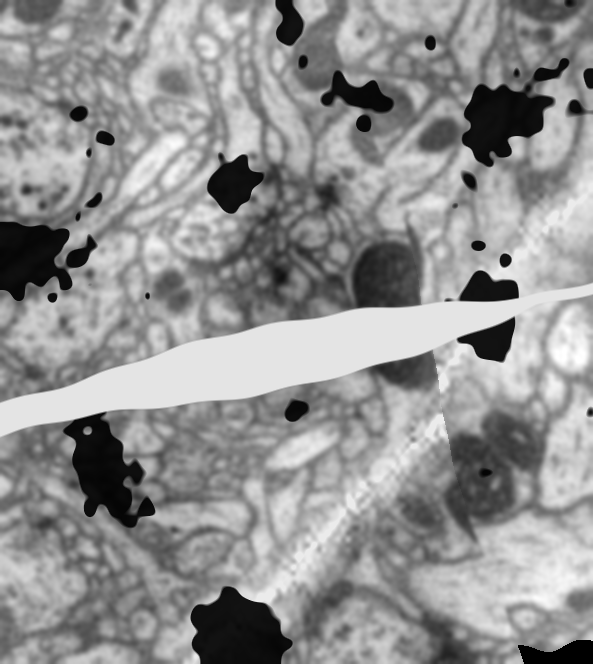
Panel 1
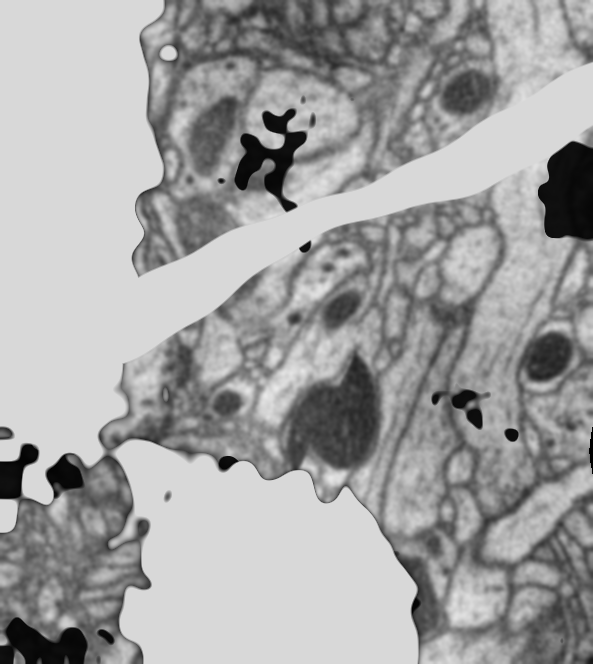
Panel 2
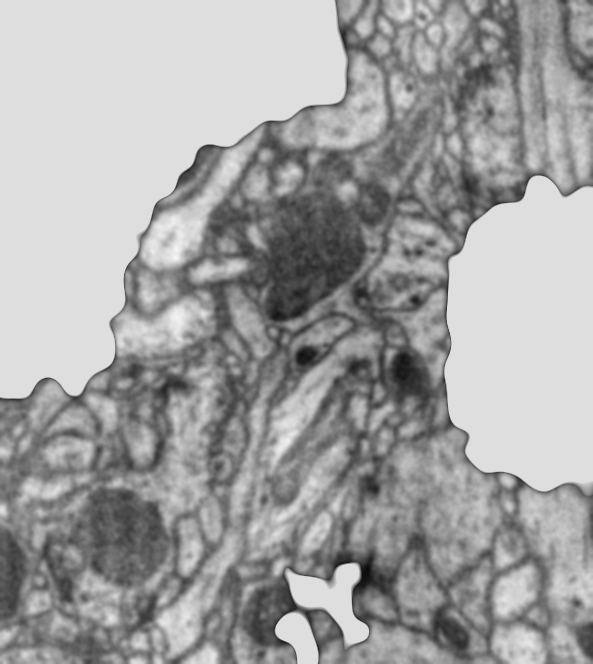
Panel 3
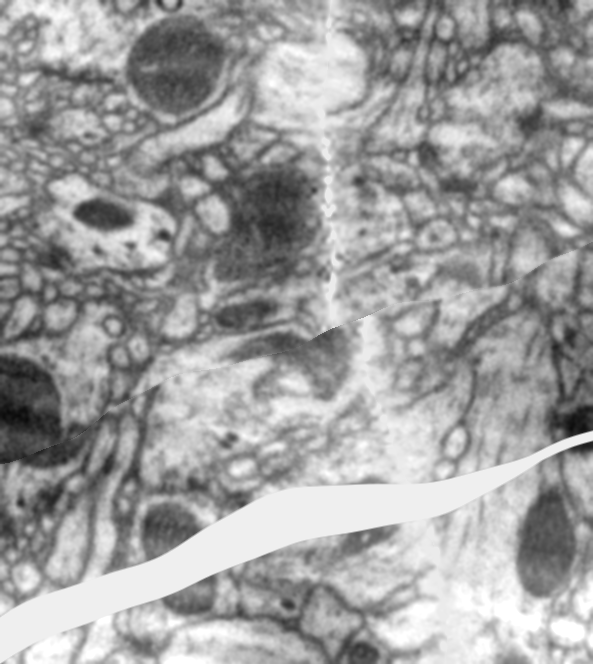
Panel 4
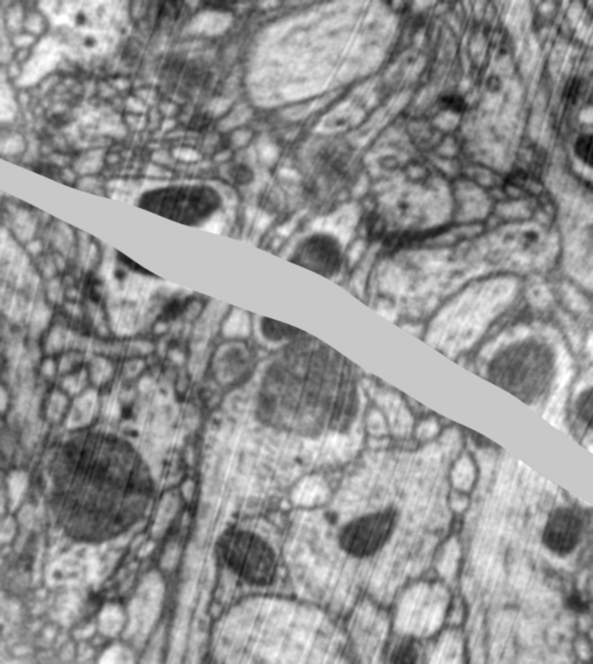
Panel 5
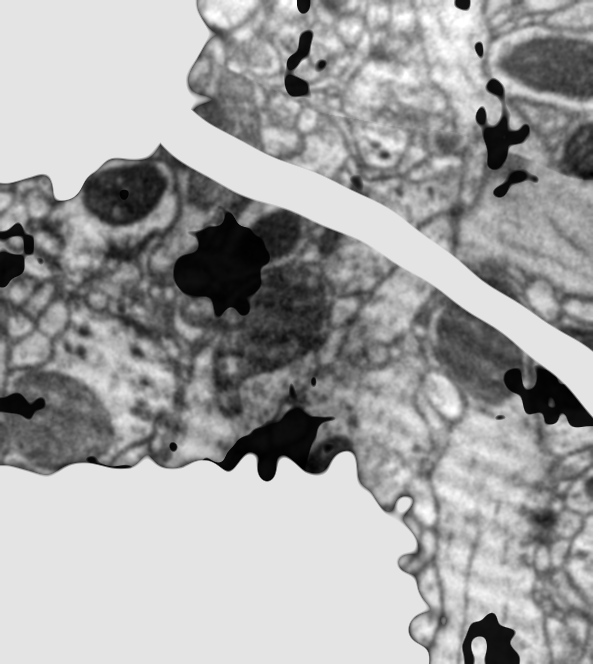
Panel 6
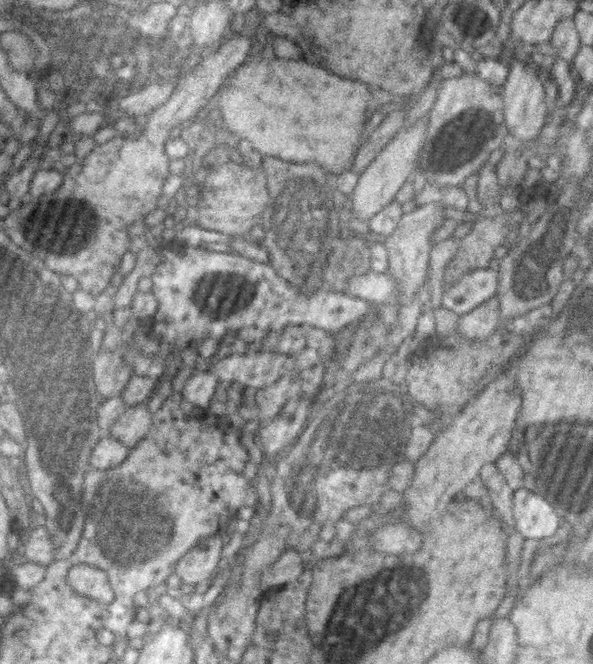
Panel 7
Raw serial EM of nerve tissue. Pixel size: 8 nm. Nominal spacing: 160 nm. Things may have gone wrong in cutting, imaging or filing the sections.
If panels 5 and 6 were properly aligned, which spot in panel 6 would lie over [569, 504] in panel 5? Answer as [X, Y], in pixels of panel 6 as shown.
[561, 440]

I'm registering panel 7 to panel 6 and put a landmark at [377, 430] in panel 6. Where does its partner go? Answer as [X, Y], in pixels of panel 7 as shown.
[464, 554]

